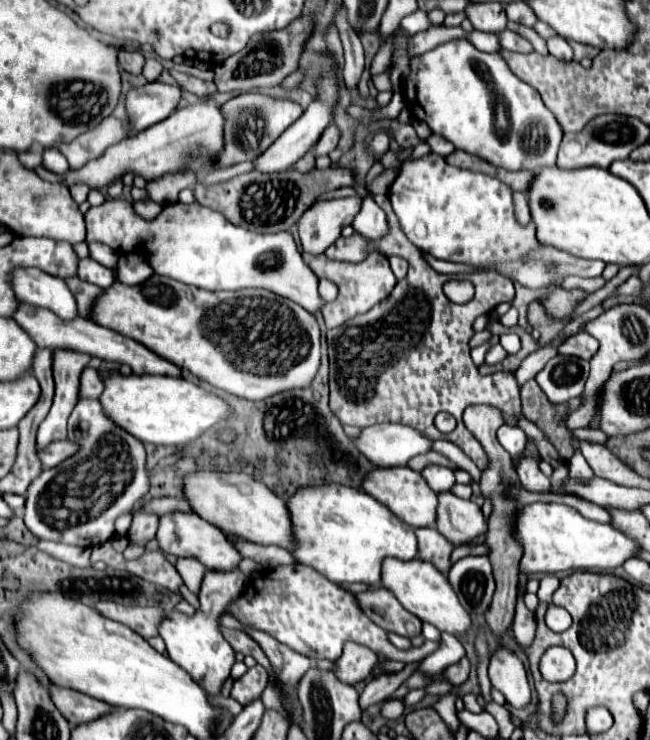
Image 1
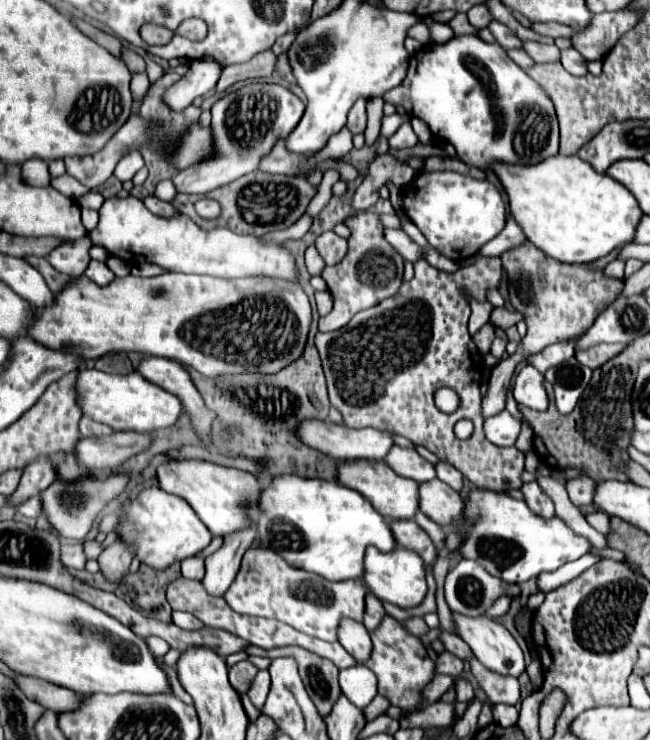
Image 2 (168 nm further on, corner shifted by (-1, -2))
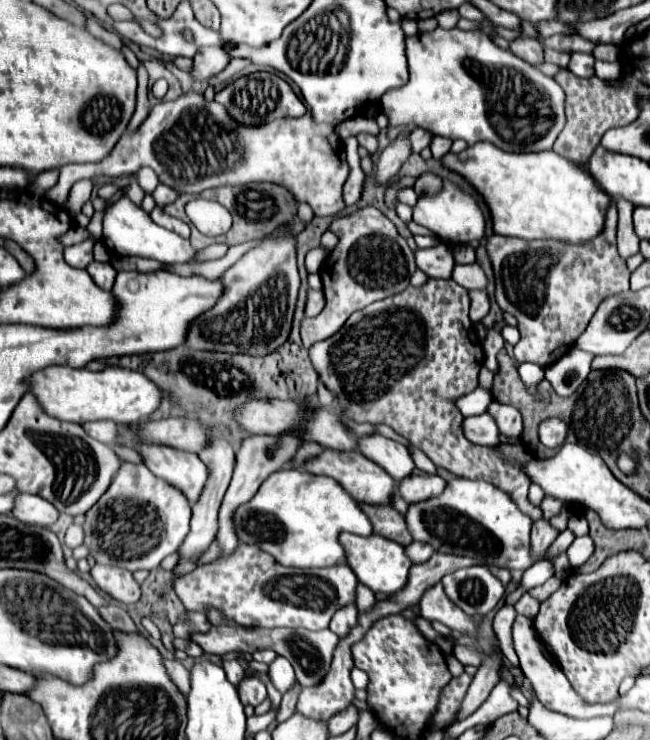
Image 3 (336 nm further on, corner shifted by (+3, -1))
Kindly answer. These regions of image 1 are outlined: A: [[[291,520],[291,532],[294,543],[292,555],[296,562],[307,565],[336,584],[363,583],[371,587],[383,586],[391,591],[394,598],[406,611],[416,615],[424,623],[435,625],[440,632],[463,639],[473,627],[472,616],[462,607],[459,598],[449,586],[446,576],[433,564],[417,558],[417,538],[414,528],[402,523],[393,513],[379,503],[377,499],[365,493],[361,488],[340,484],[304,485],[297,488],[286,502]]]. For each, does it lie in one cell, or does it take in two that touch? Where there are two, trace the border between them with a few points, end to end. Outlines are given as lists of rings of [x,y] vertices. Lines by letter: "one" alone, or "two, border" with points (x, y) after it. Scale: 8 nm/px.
A: two, border (416, 558), (385, 557), (380, 562), (380, 585)

